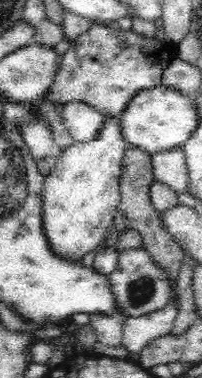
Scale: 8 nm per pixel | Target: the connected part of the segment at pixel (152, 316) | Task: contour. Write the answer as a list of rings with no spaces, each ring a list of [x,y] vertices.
[[[169,300],[162,310],[139,317],[123,319],[122,346],[132,357],[143,351],[143,348],[156,338],[169,335],[179,312],[178,300]]]

